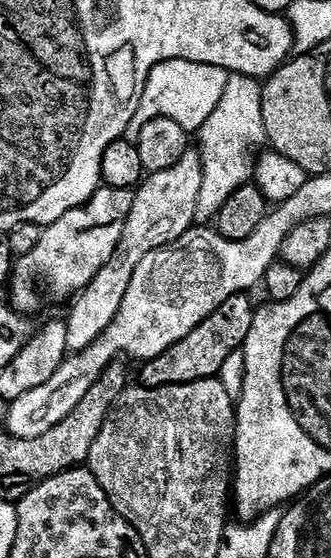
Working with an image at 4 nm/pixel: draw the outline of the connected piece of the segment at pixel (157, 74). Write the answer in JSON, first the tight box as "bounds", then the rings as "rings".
{"bounds":[126,60,229,138],"rings":[[[166,60],[157,64],[146,80],[141,102],[132,122],[129,123],[126,136],[136,138],[148,121],[156,117],[168,117],[174,122],[179,122],[187,133],[198,132],[222,100],[229,75],[222,67],[208,66],[204,63]]]}

